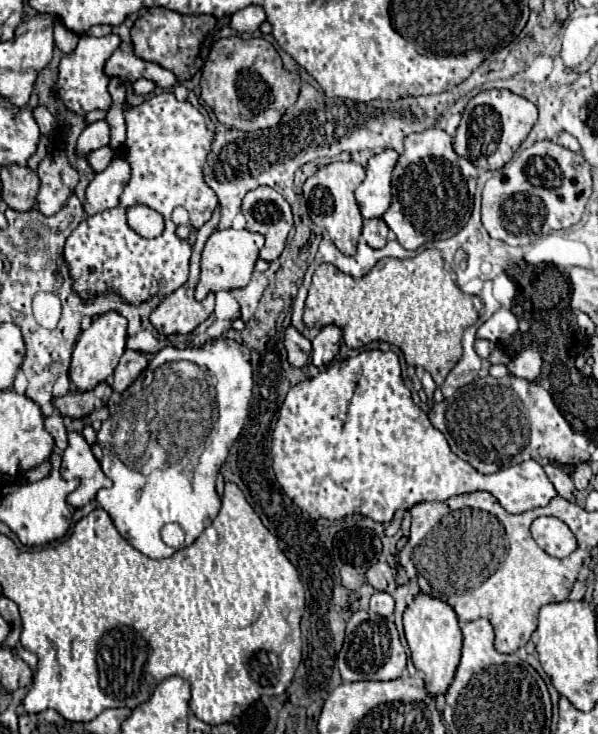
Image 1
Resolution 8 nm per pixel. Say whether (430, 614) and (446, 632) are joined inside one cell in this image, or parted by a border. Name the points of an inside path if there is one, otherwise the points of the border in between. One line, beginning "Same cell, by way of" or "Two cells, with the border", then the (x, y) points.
Same cell, by way of (437, 623)

